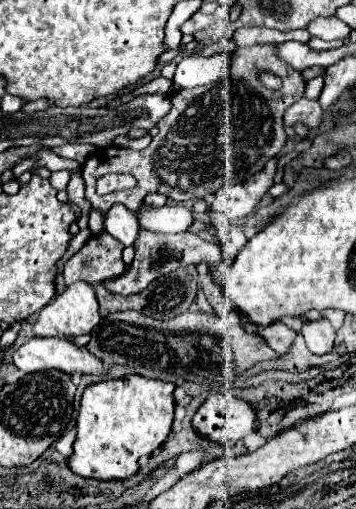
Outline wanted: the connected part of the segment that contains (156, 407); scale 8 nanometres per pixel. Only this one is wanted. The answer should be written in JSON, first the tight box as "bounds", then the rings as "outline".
{"bounds":[68,374,174,480],"outline":[[[130,374],[116,380],[102,380],[90,384],[80,402],[78,414],[78,436],[74,442],[74,452],[68,460],[72,472],[98,480],[124,480],[138,472],[138,460],[144,454],[152,454],[170,434],[174,422],[174,384],[164,380],[152,380],[140,374]]]}

